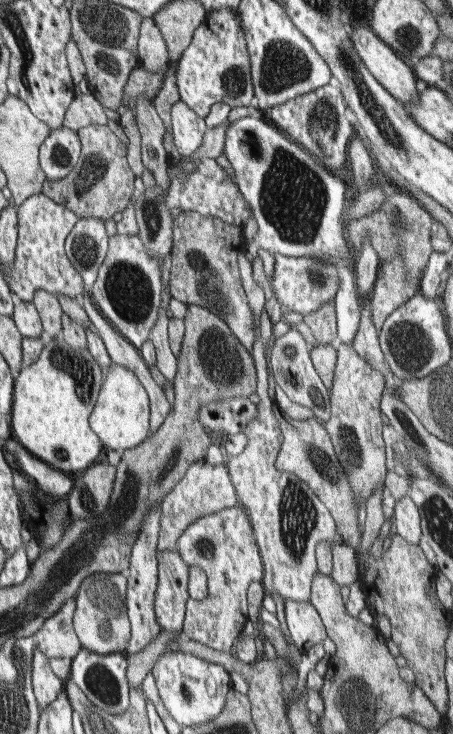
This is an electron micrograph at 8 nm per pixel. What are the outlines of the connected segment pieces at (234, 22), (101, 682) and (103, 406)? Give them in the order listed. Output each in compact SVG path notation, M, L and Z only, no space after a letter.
M222 7L207 15L208 18L216 18L216 26L212 28L212 20L208 22L205 19L195 30L189 47L174 62L180 99L203 119L214 104L224 103L232 108L248 107L254 98L251 62L239 14L232 7Z
M82 647L71 661L69 678L86 694L94 706L110 714L122 714L130 706L129 682L126 673L125 653L98 654Z
M112 363L104 372L103 386L90 413L89 425L107 450L124 452L148 439L151 425L149 396L132 370Z

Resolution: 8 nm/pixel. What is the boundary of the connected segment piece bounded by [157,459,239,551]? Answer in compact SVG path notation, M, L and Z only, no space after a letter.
M226 459L217 466L210 465L205 460L192 463L182 480L170 491L161 502L159 539L157 550L174 549L180 535L203 516L218 512L223 508L239 505L237 494L231 478Z

